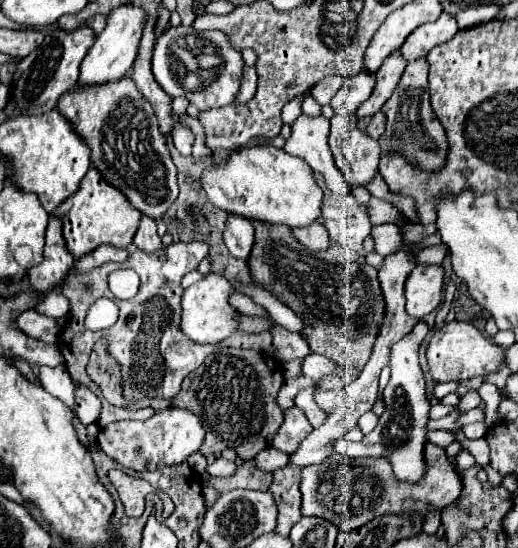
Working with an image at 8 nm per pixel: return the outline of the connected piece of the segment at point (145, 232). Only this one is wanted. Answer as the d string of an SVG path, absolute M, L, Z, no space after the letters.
M142 216L142 222L140 222L140 228L134 236L134 244L146 252L146 254L154 254L156 250L160 250L162 246L162 240L160 236L156 234L156 220L154 218L148 218L148 216Z

